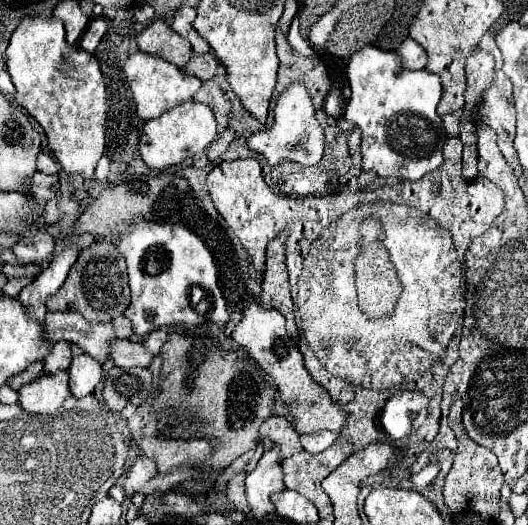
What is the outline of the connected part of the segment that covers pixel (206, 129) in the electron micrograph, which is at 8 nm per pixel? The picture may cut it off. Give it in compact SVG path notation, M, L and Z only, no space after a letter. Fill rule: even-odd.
M188 100L144 124L140 136L140 156L148 164L148 168L164 170L168 166L184 162L186 158L194 158L198 152L206 150L216 140L216 134L216 118L212 108L204 102Z

